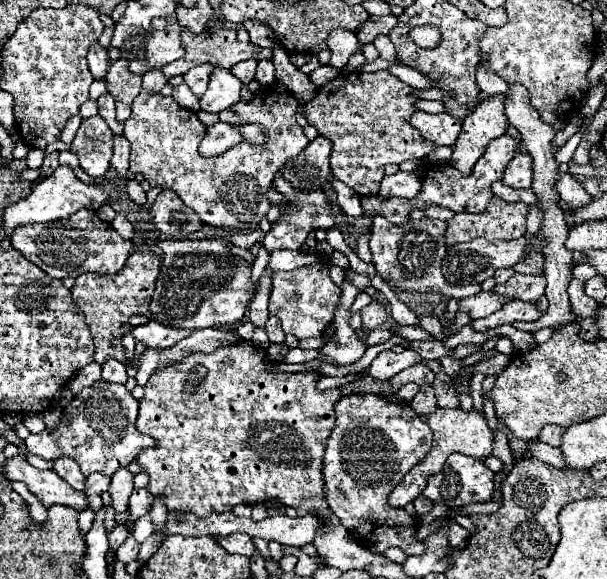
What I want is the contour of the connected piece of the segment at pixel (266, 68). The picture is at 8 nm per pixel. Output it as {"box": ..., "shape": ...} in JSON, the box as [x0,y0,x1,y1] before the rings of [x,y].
{"box":[256,61,276,85],"shape":[[[258,61],[256,79],[258,79],[258,83],[262,83],[262,85],[272,85],[272,83],[276,81],[274,63],[272,63],[272,61]]]}

